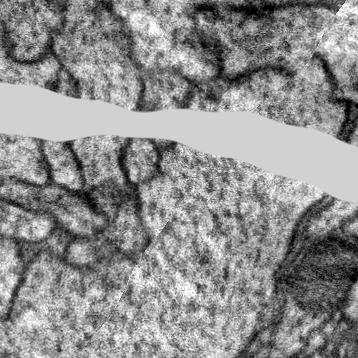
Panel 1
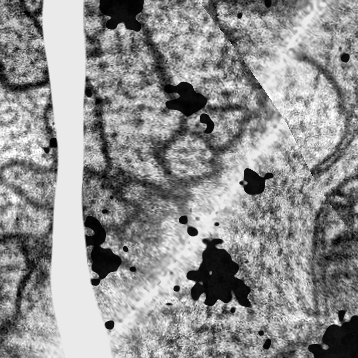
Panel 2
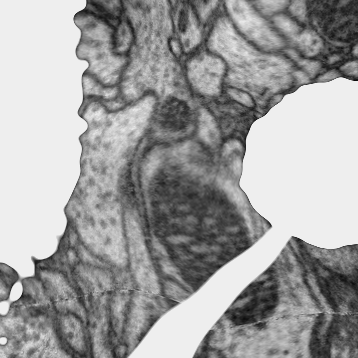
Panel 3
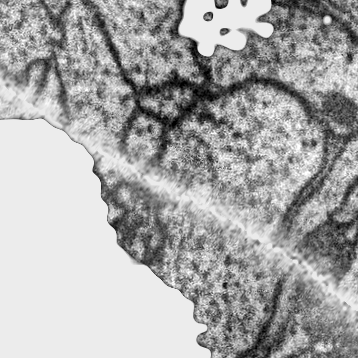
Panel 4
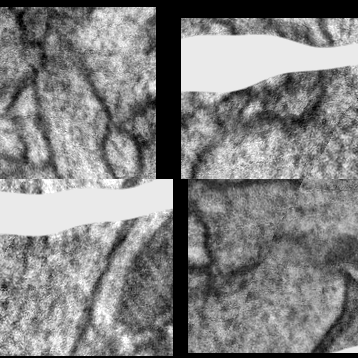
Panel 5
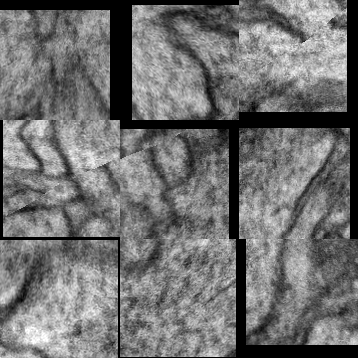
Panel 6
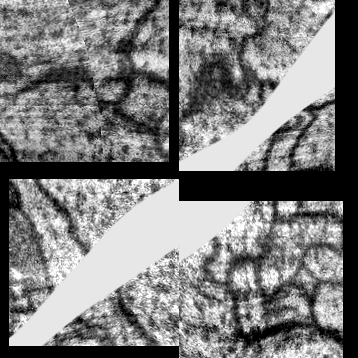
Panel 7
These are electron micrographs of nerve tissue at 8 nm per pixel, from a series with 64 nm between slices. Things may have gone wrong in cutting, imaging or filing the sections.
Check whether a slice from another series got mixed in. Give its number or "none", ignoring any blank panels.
3

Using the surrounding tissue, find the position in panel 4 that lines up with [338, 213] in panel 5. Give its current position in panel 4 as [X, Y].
[318, 65]

